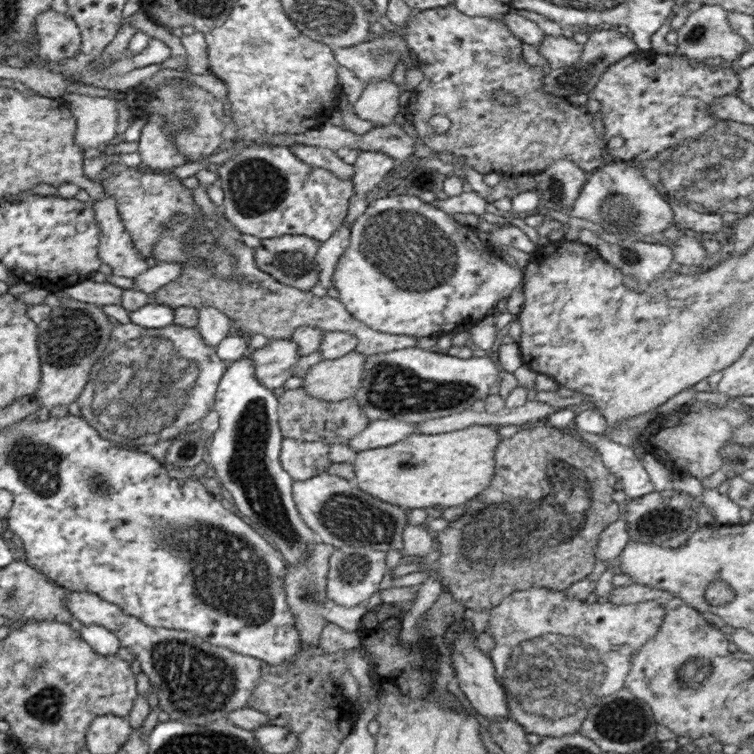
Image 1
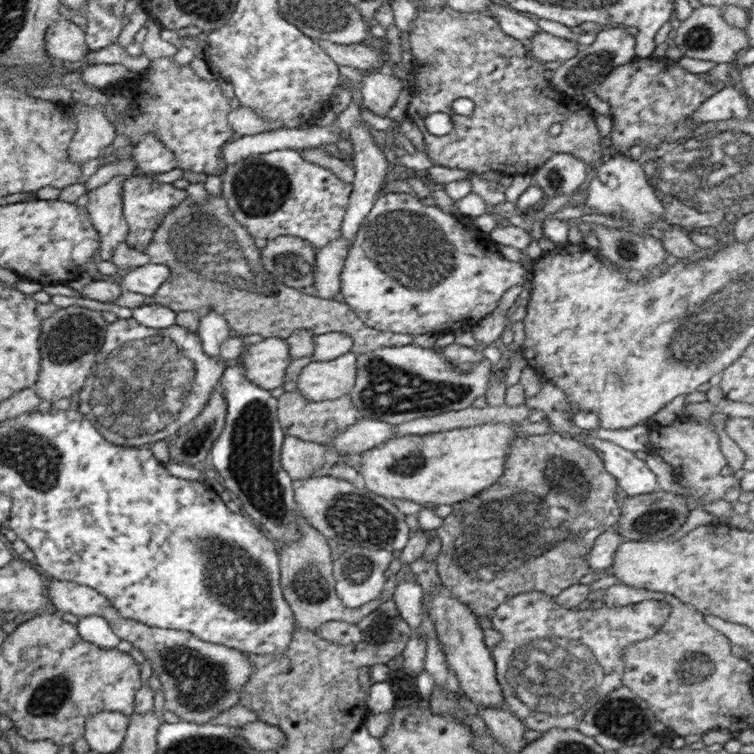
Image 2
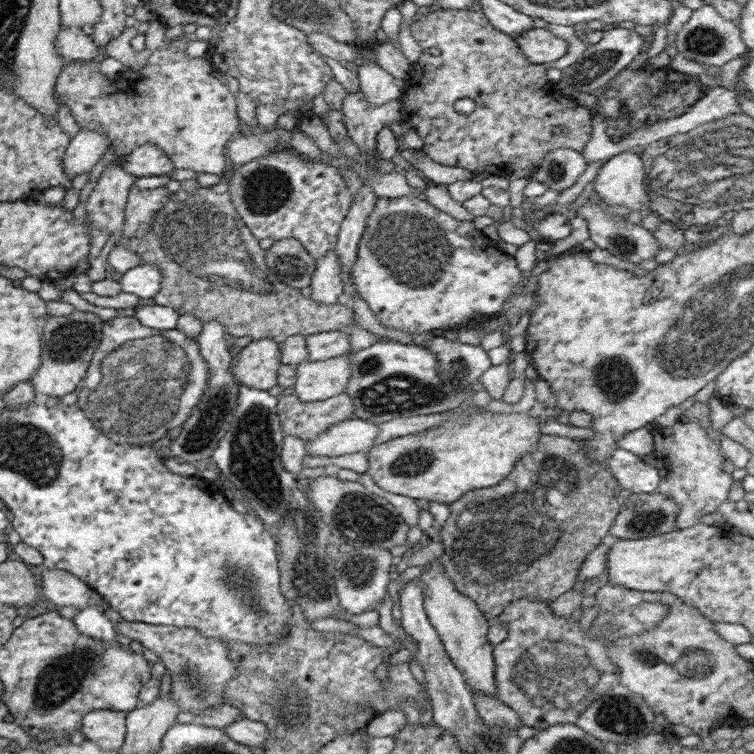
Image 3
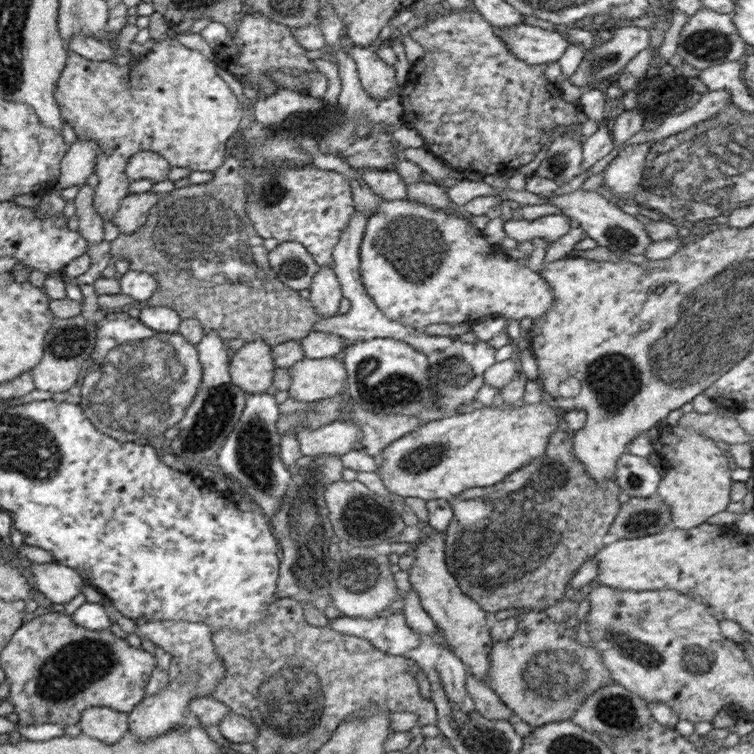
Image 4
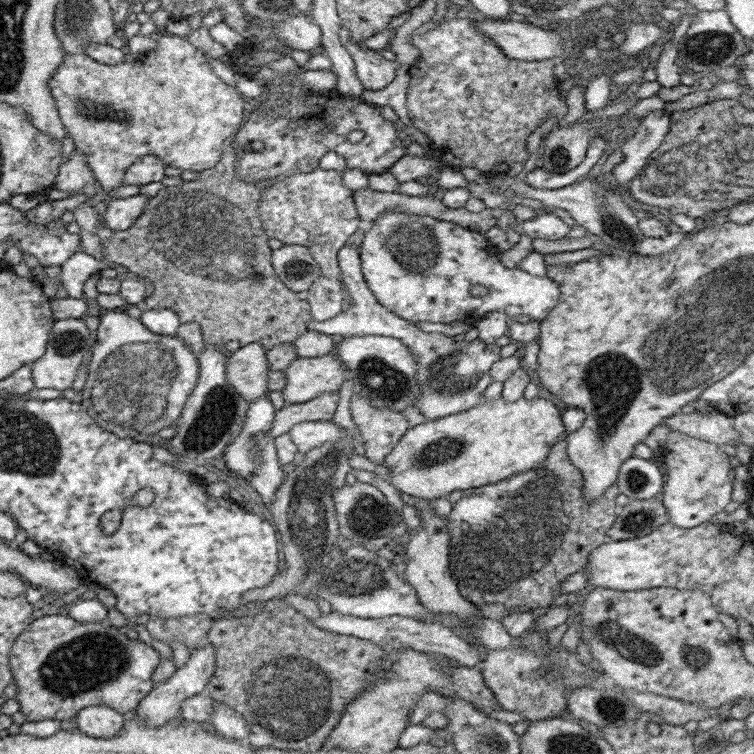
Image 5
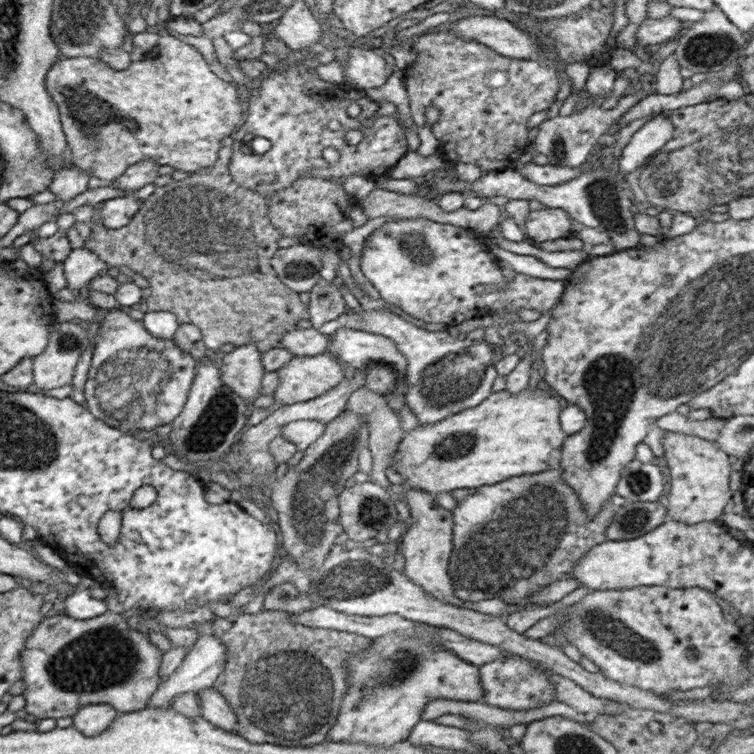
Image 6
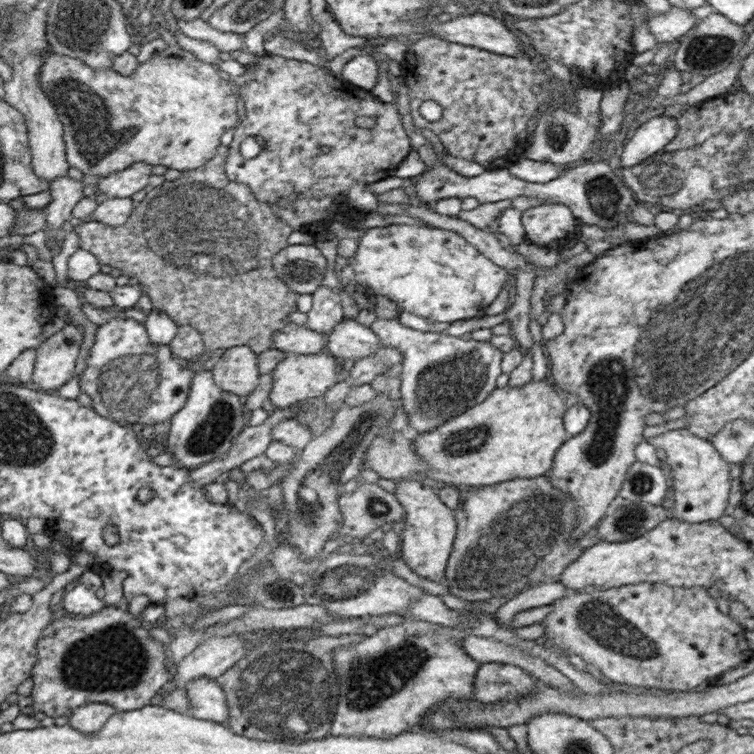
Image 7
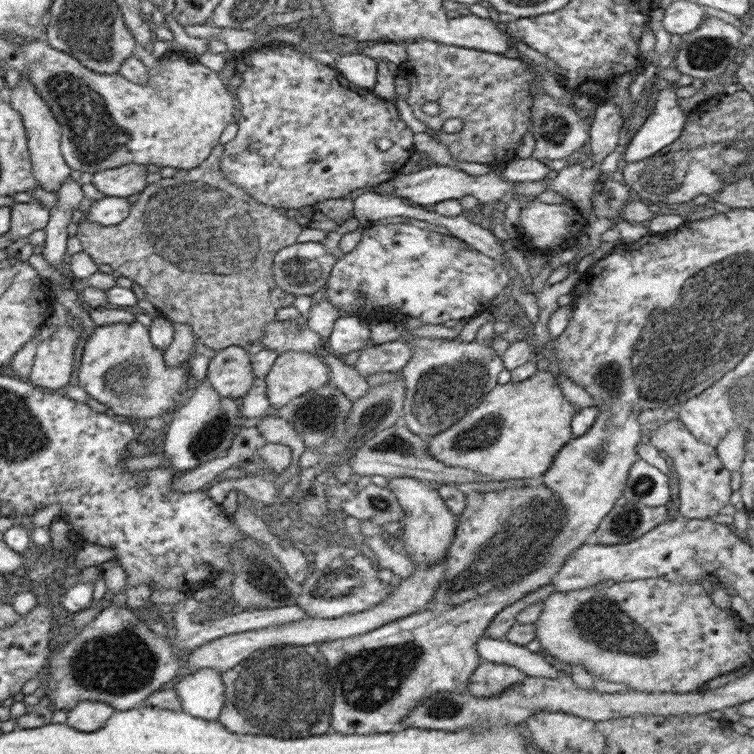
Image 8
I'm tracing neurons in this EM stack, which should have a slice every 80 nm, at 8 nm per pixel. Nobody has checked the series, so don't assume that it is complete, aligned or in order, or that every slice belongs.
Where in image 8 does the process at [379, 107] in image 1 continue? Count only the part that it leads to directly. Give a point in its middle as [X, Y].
[362, 71]

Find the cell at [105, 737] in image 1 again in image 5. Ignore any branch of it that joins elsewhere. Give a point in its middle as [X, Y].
[104, 722]

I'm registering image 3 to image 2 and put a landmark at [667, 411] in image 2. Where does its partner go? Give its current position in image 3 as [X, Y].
[667, 411]

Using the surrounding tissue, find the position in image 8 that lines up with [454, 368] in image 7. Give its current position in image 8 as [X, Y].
[454, 368]

